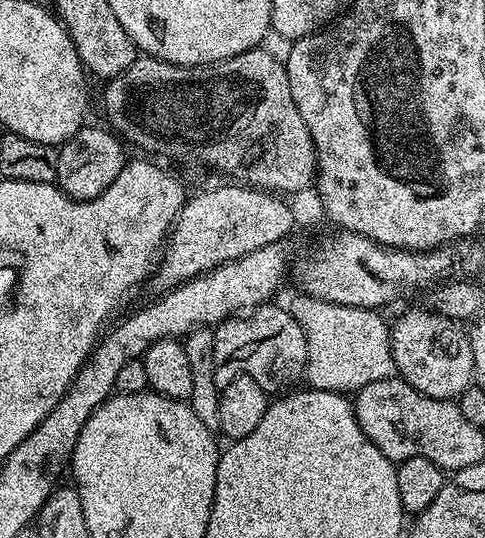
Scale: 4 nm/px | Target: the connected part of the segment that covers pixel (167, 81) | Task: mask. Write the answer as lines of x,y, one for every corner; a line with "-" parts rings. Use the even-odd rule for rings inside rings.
264,46
253,47
249,51
239,53
235,57
227,57
218,63
207,63
204,67
180,67
162,59
155,59
151,55
142,54
123,73
104,84
105,92
101,95
101,103
105,106
105,115
109,118
108,126
126,144
134,143
142,147
145,152
153,157
166,155
169,159
194,159
205,167
214,167
225,175
230,175
230,180
240,181
242,184
270,193
286,193
285,191
305,191
314,186
317,178
317,150
311,141
311,133
307,125
303,125
303,117
299,117
299,109
295,106
295,97
291,97
291,81
287,81
287,69
280,58
276,59
271,52
265,51

